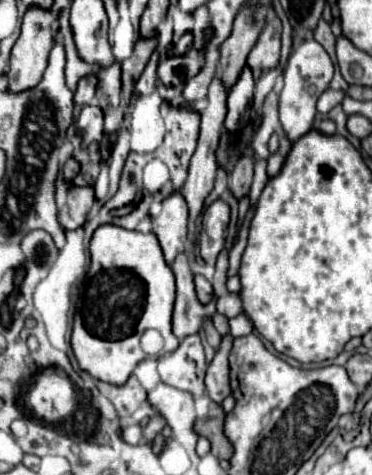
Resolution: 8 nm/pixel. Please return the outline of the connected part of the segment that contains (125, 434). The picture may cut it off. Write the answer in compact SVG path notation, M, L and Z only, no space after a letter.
M138 424L126 426L126 428L122 428L122 434L120 436L128 444L140 444L140 440L142 440L142 428Z

